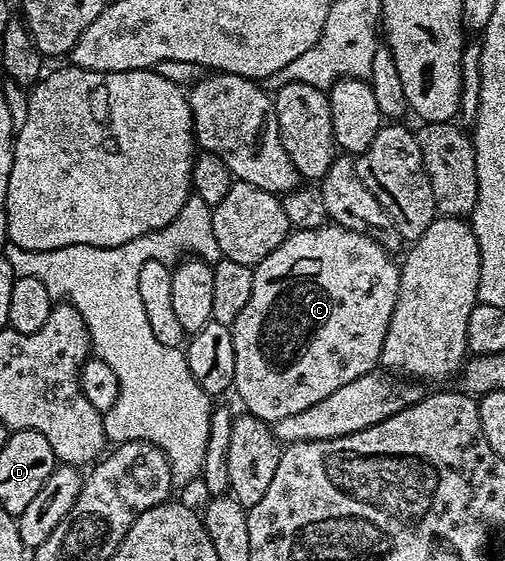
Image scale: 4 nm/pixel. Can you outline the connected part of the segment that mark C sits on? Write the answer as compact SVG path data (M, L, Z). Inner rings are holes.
M327 223L322 229L299 229L290 232L289 237L283 239L283 243L279 243L279 247L275 247L275 251L271 251L271 255L267 255L267 259L263 259L256 265L253 271L253 282L251 283L251 299L247 299L247 307L243 307L243 311L239 311L239 319L235 319L235 323L231 326L233 342L235 343L235 379L233 380L233 389L235 393L241 396L241 401L245 404L244 408L248 412L259 418L260 421L268 421L270 423L279 419L287 419L287 415L299 415L299 411L307 411L307 407L312 407L315 403L319 403L319 399L327 399L327 395L331 395L331 391L339 391L339 387L343 383L351 383L351 379L359 379L378 368L381 352L383 351L383 339L387 335L387 327L391 323L391 315L395 311L395 299L399 291L399 283L401 282L401 271L398 262L396 260L393 262L389 257L392 257L390 250L384 249L378 241L372 241L366 233L356 233L350 229L344 229L341 225Z

